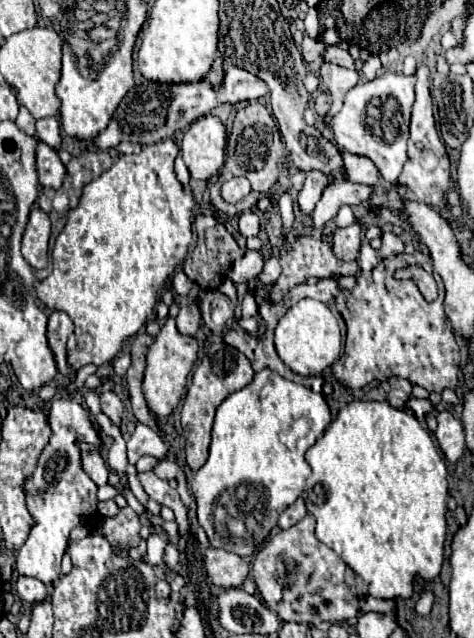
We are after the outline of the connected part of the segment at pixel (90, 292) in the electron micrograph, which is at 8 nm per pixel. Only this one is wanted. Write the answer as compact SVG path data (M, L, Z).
M171 138L143 146L141 154L121 154L107 172L83 186L77 208L67 212L65 228L53 246L53 272L37 282L35 290L47 308L67 312L75 324L75 332L67 340L67 362L73 370L87 364L101 366L121 352L123 342L135 336L153 316L157 292L187 254L193 240L191 218L195 200L175 178L173 160L177 154L179 148Z

